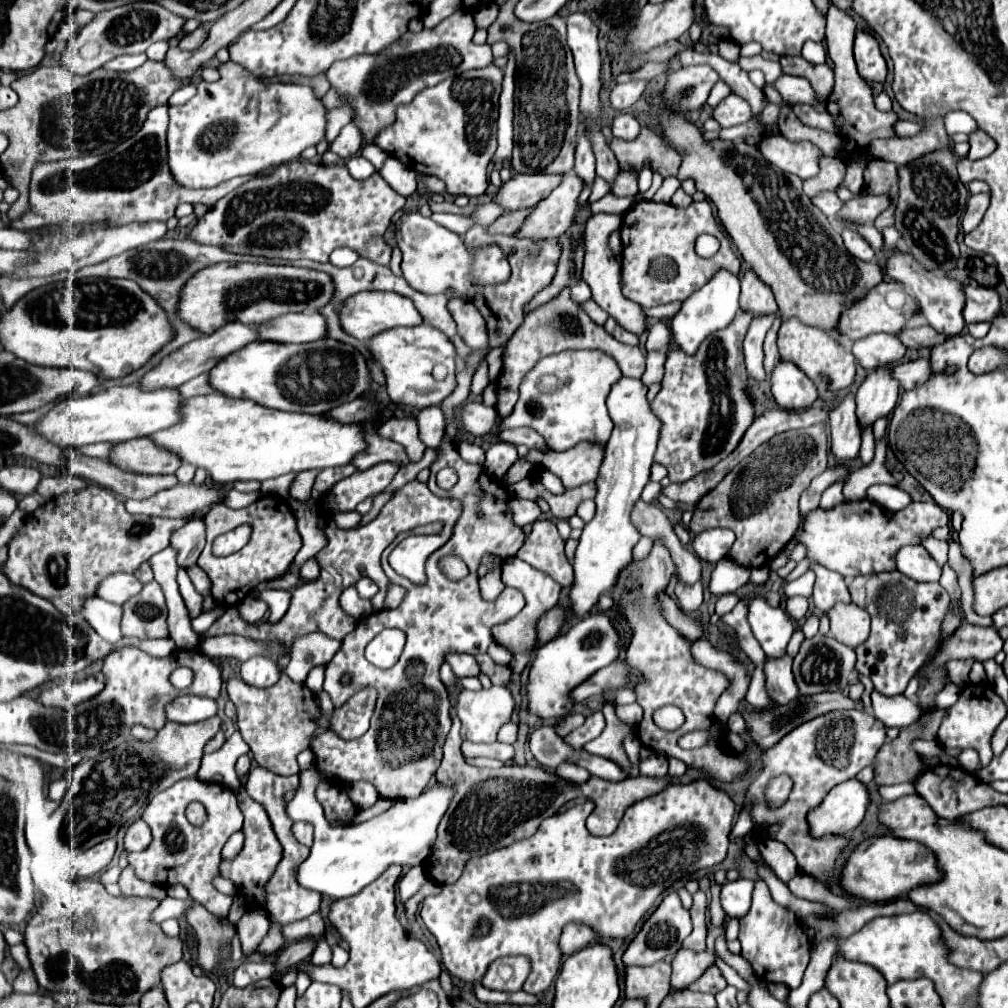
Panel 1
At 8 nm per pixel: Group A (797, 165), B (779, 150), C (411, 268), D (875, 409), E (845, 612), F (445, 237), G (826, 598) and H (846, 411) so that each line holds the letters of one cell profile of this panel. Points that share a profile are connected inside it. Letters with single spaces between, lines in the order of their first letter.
A B
C F
D
E
G
H

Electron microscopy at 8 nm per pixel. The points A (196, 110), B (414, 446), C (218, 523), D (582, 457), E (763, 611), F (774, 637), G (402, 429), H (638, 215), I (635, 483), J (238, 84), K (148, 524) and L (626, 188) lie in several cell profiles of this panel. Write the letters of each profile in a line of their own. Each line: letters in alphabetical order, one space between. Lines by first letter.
A J
B G
C
D
E F
H
I
K
L

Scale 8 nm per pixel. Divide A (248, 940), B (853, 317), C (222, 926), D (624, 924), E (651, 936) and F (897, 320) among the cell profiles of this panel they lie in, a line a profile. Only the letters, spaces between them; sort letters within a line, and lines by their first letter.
A
B F
C
D
E

